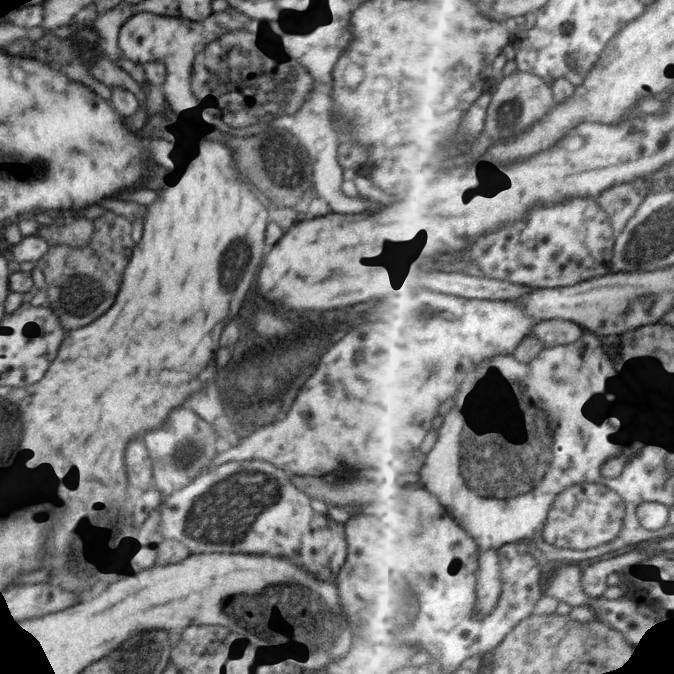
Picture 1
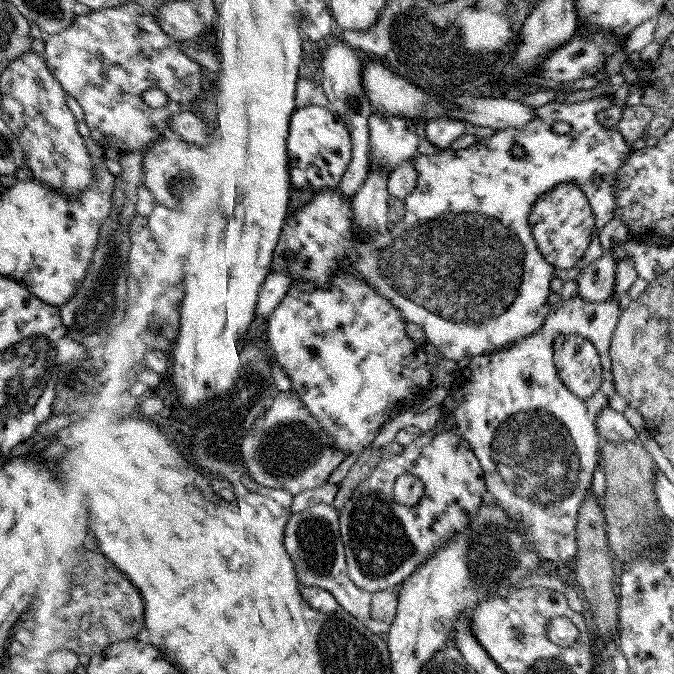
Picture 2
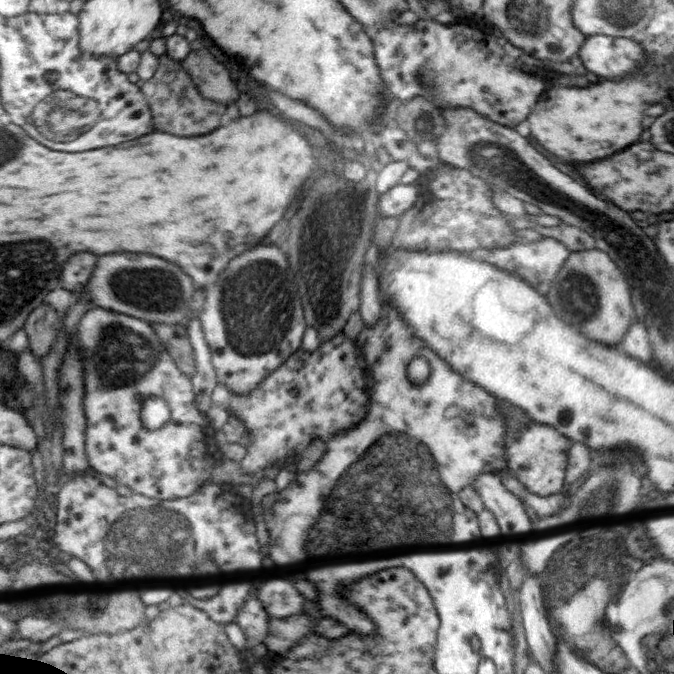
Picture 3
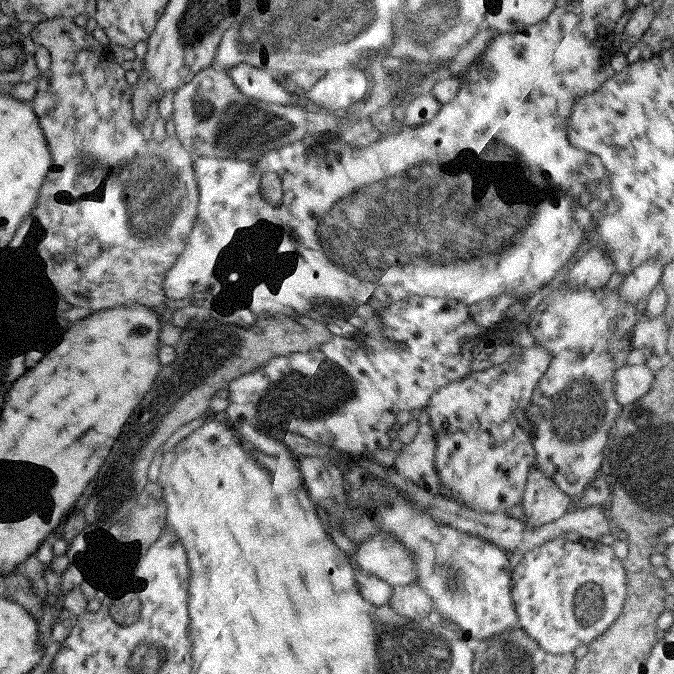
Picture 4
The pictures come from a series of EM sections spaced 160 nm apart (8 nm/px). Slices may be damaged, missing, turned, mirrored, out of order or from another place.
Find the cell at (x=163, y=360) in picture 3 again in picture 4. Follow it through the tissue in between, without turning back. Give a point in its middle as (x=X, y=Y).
(x=485, y=452)

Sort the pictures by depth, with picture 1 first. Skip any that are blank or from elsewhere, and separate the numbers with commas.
1, 2, 3, 4

